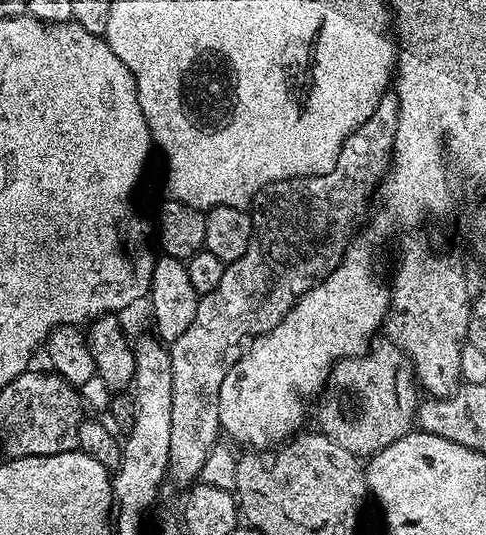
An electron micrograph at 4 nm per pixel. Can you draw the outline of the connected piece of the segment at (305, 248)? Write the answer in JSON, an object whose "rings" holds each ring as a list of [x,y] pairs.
{"rings":[[[393,91],[386,92],[379,99],[379,107],[375,107],[371,119],[367,119],[367,123],[359,126],[346,139],[335,167],[331,167],[327,175],[273,181],[261,190],[251,209],[253,238],[247,251],[243,251],[239,259],[226,264],[223,279],[219,279],[219,287],[198,300],[191,327],[187,327],[187,331],[183,331],[183,335],[179,335],[179,339],[168,346],[173,372],[171,451],[167,470],[169,481],[178,481],[179,484],[188,486],[200,478],[207,455],[217,446],[223,433],[219,419],[219,387],[223,387],[227,371],[235,367],[237,360],[244,355],[256,337],[275,328],[285,318],[287,311],[291,311],[294,303],[345,257],[345,251],[351,244],[349,236],[353,233],[353,220],[368,207],[369,196],[372,198],[376,194],[381,178],[389,170],[398,119],[397,94]]]}

